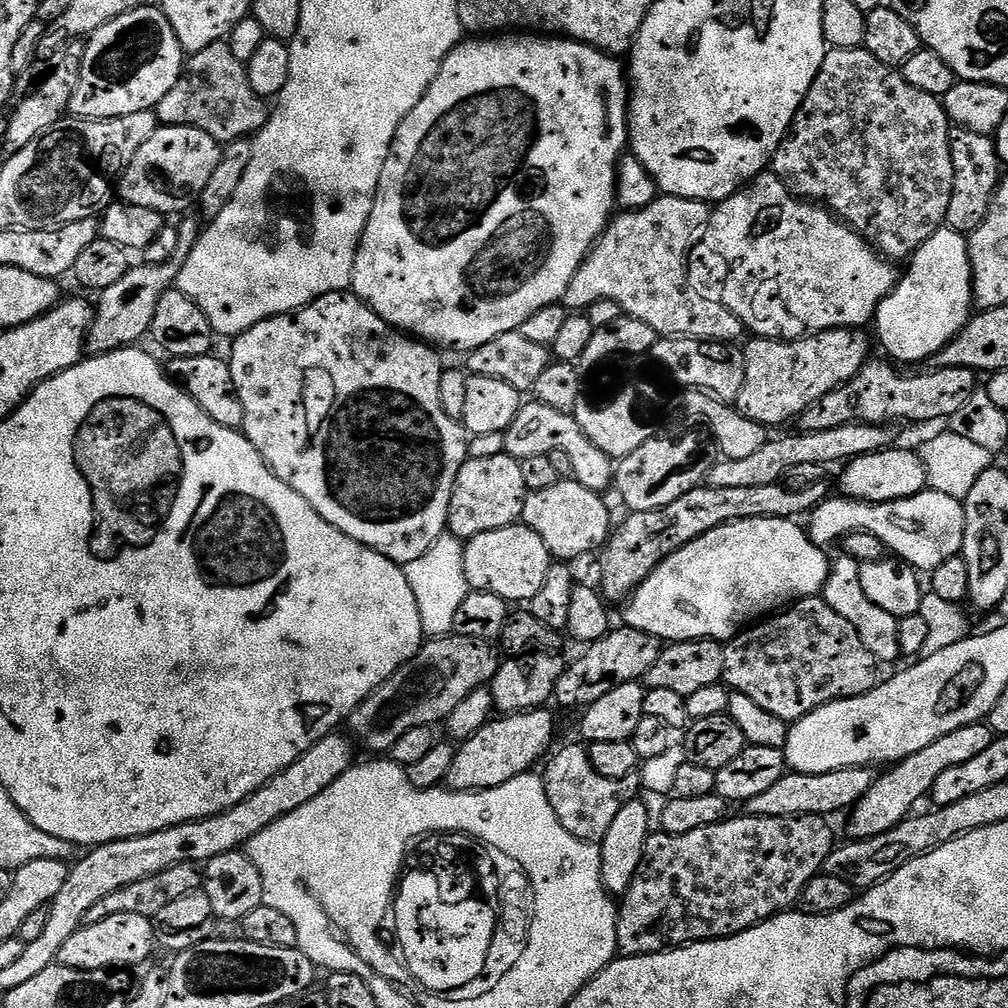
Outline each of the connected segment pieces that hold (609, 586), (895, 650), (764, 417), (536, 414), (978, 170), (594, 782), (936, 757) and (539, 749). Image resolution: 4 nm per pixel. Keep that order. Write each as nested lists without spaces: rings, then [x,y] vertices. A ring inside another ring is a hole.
[[[783,483],[770,486],[746,486],[739,490],[718,490],[701,486],[690,490],[690,494],[678,498],[678,502],[670,502],[670,506],[662,510],[633,512],[622,526],[614,529],[608,538],[608,543],[599,553],[599,591],[605,601],[627,601],[667,556],[673,556],[679,548],[694,542],[702,534],[735,520],[750,518],[796,520],[807,517],[812,509],[829,499],[828,487],[827,483],[806,486],[806,490],[794,490]]]
[[[843,554],[837,556],[837,560],[835,557],[831,561],[828,570],[822,593],[823,600],[830,606],[830,610],[835,610],[839,616],[846,618],[846,622],[850,622],[850,626],[854,626],[854,630],[858,630],[858,638],[862,638],[862,646],[866,646],[866,650],[870,650],[870,654],[876,661],[881,665],[892,664],[895,660],[899,661],[901,655],[898,630],[896,629],[897,617],[886,614],[886,610],[874,606],[874,602],[870,602],[870,598],[866,598],[866,594],[862,590],[856,559]]]
[[[831,328],[805,335],[805,340],[749,339],[749,344],[742,348],[746,378],[734,402],[736,411],[769,430],[791,420],[793,423],[803,412],[826,398],[826,394],[848,384],[864,369],[870,359],[866,333],[854,328]]]
[[[535,402],[521,403],[514,422],[503,432],[504,451],[513,456],[515,460],[522,461],[526,458],[547,456],[554,450],[562,450],[569,456],[570,463],[574,466],[574,479],[586,490],[594,490],[601,494],[607,493],[613,487],[616,479],[616,464],[611,456],[602,454],[586,434],[578,426],[575,415],[560,410],[550,410],[545,404]]]
[[[953,127],[948,137],[950,158],[954,162],[954,190],[950,194],[950,210],[946,210],[944,222],[955,232],[967,234],[982,226],[982,218],[986,218],[986,210],[990,210],[994,190],[1002,179],[1002,165],[992,136],[974,134],[965,128]]]
[[[568,744],[560,749],[557,747],[547,757],[543,765],[545,768],[542,768],[544,789],[546,798],[550,798],[554,815],[557,816],[558,822],[562,822],[562,827],[582,842],[599,845],[600,841],[606,838],[610,826],[614,823],[614,817],[621,812],[622,806],[626,806],[637,795],[632,788],[637,777],[630,775],[621,780],[602,778],[602,774],[598,774],[598,770],[590,766],[585,745],[580,744]]]
[[[987,722],[962,726],[954,730],[954,734],[946,734],[938,738],[938,742],[930,742],[926,750],[918,750],[918,754],[910,754],[905,760],[895,761],[886,772],[877,777],[870,790],[847,813],[848,840],[869,840],[878,834],[886,834],[886,830],[894,830],[903,820],[913,815],[916,803],[927,797],[932,791],[934,782],[939,776],[953,766],[962,766],[970,762],[970,758],[984,753],[990,746],[994,733]]]
[[[548,710],[513,712],[493,718],[478,730],[478,734],[474,734],[474,738],[463,741],[456,748],[447,787],[454,792],[481,792],[531,773],[535,769],[532,767],[549,755],[555,736],[556,720]]]

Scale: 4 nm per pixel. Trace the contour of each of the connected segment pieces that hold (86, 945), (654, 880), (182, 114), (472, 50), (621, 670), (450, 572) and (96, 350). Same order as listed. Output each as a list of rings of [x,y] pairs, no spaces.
[[[110,914],[102,922],[84,924],[58,950],[58,962],[74,970],[132,970],[135,964],[147,965],[152,948],[157,947],[152,921],[142,914]]]
[[[747,814],[741,820],[725,818],[714,826],[706,826],[702,830],[690,830],[690,834],[649,835],[642,862],[638,866],[638,874],[634,874],[634,882],[630,882],[630,890],[622,897],[616,914],[616,951],[620,956],[649,956],[655,952],[666,952],[670,948],[678,948],[686,944],[697,944],[700,940],[725,940],[728,936],[736,936],[739,932],[750,930],[763,920],[789,911],[799,901],[802,890],[810,878],[821,875],[826,858],[834,850],[832,844],[832,828],[822,816],[791,816],[790,818],[758,818]]]
[[[226,42],[206,46],[206,50],[198,50],[187,57],[184,73],[174,82],[174,90],[162,98],[162,102],[155,108],[157,121],[167,126],[190,126],[198,130],[206,130],[210,138],[219,140],[221,145],[229,144],[235,140],[255,137],[263,130],[270,115],[270,108],[265,97],[254,94],[254,86],[250,86],[250,78],[245,61],[234,58],[234,50]]]
[[[508,34],[503,38],[468,38],[457,44],[440,63],[434,82],[430,82],[418,106],[414,106],[414,110],[406,114],[402,126],[398,126],[386,166],[382,166],[374,206],[354,258],[352,295],[374,310],[374,314],[378,314],[378,318],[385,320],[391,328],[431,344],[437,350],[457,348],[461,354],[486,346],[486,342],[498,338],[498,334],[517,331],[522,322],[526,322],[532,314],[538,314],[538,310],[561,303],[574,274],[578,274],[580,263],[604,233],[617,207],[616,168],[629,147],[629,99],[625,65],[617,57],[599,52],[589,44],[580,44],[577,40],[549,38],[544,34]]]
[[[627,626],[619,627],[613,627],[608,635],[603,636],[598,642],[587,645],[581,651],[584,653],[573,664],[569,663],[565,667],[564,673],[556,683],[555,703],[560,703],[564,708],[583,710],[588,705],[598,702],[602,694],[614,690],[614,686],[643,681],[650,666],[658,662],[662,641],[642,630],[634,630]]]
[[[451,534],[442,535],[422,558],[406,565],[404,573],[410,582],[410,590],[414,590],[414,598],[418,598],[418,614],[422,614],[425,637],[449,635],[454,626],[454,614],[470,591],[464,569],[464,544]]]
[[[192,220],[179,221],[178,227],[178,250],[174,250],[174,258],[165,264],[146,264],[143,262],[137,263],[138,266],[129,267],[126,274],[122,274],[119,282],[114,282],[114,286],[110,286],[105,292],[99,293],[97,303],[94,308],[92,325],[88,331],[88,342],[86,352],[89,357],[104,356],[107,352],[117,352],[119,348],[131,348],[141,343],[140,339],[147,337],[152,330],[154,322],[154,310],[158,307],[158,298],[162,298],[162,294],[166,290],[170,290],[176,283],[180,267],[186,262],[186,258],[190,254],[190,250],[194,250],[194,246],[198,242],[202,231],[201,225],[196,225]]]

